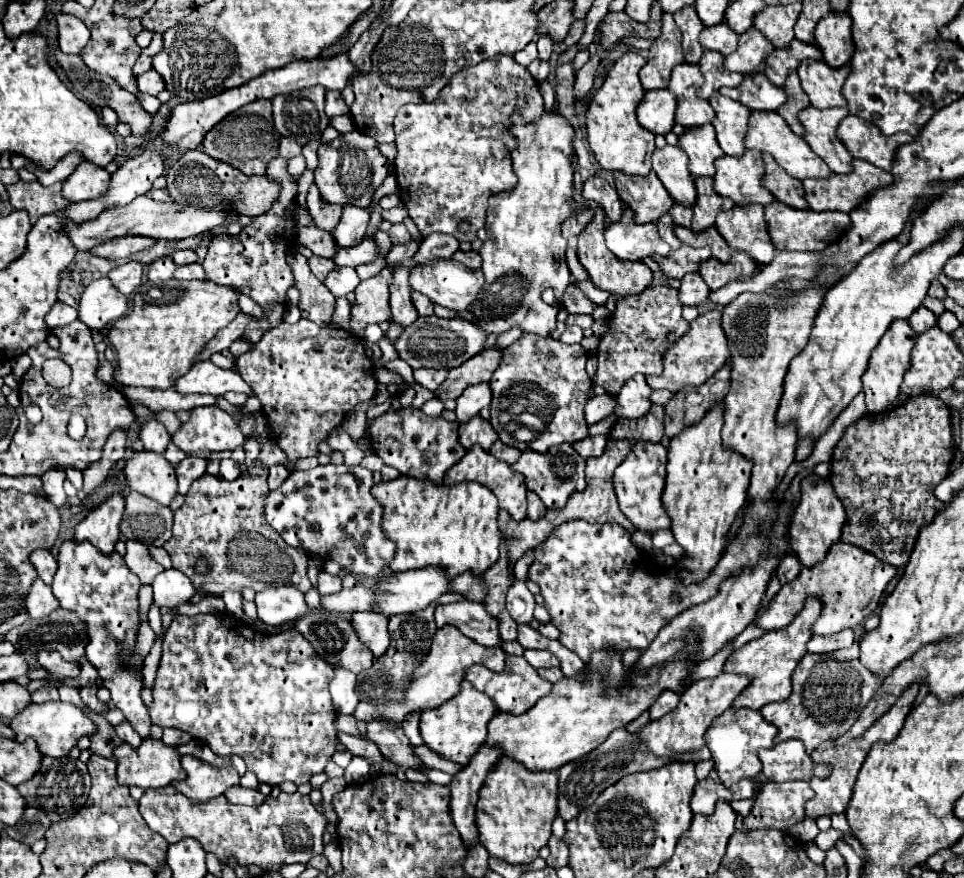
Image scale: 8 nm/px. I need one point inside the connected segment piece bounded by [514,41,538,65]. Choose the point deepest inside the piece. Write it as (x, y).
(526, 56)

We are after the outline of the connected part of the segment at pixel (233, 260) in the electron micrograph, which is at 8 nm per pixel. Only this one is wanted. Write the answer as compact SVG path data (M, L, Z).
M280 156L272 159L266 169L266 174L280 185L278 199L272 203L270 211L252 219L240 235L218 235L208 243L208 255L202 263L206 271L206 279L218 285L232 285L240 293L252 297L258 305L264 307L266 319L270 319L270 327L282 323L282 315L286 309L286 291L294 287L294 273L286 263L288 249L294 241L296 229L296 197L298 197L298 181L287 171L288 161Z

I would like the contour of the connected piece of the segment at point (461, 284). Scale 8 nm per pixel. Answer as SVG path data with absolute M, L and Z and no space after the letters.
M438 259L424 267L414 267L410 271L410 285L414 291L424 293L432 303L438 303L442 307L448 307L456 313L468 313L470 305L476 303L478 291L484 285L484 277L480 271L470 271L468 267L462 267L462 263L452 259Z

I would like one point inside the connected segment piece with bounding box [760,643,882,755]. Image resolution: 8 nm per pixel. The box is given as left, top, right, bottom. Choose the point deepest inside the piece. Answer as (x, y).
(828, 691)

